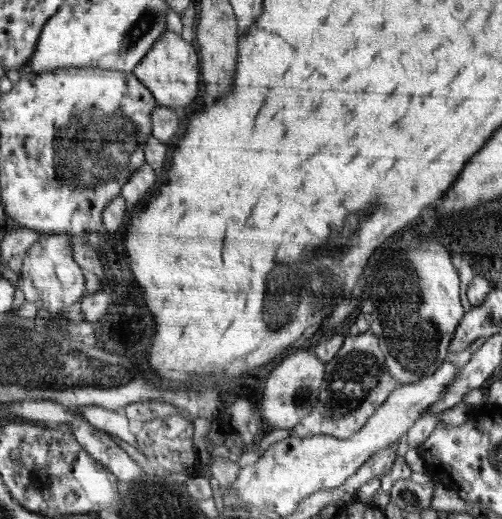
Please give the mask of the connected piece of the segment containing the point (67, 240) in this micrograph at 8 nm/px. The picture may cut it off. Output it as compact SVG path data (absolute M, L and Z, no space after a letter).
M42 234L39 242L31 246L22 257L20 288L26 300L34 302L38 308L47 310L53 316L65 312L85 292L83 272L78 262L74 261L71 245L74 245L74 236L71 234Z

